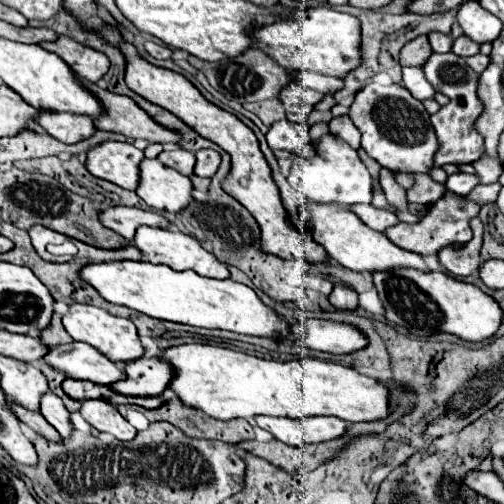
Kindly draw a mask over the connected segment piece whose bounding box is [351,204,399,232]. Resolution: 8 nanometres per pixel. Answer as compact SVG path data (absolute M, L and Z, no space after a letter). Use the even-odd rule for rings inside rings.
M355 204L351 206L351 210L361 218L363 224L367 224L369 228L377 230L377 232L385 232L385 228L391 228L393 224L399 224L399 218L387 210L379 210L371 204Z

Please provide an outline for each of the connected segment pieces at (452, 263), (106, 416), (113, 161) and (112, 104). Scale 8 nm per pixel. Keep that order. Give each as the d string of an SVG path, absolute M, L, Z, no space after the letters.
M473 218L469 222L471 230L473 230L473 240L463 244L463 246L449 246L443 248L439 252L439 260L441 264L455 276L469 276L473 272L477 272L481 268L481 242L483 242L483 224L479 222L479 218Z
M85 400L81 416L99 432L107 432L117 440L133 440L137 430L117 412L117 408L105 400Z
M103 142L87 152L85 168L89 174L113 182L125 190L135 190L139 184L139 162L143 152L127 142Z
M85 82L85 88L89 88L101 102L105 102L105 116L95 116L95 128L119 132L127 138L145 138L149 142L159 142L165 146L175 146L179 140L179 134L173 130L167 130L153 122L153 118L143 112L131 98L111 94L109 90L101 90L97 84Z

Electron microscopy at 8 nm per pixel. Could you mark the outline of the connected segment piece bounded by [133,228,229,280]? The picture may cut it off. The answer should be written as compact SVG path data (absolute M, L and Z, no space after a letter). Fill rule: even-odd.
M137 228L133 244L141 250L145 260L151 264L165 264L177 272L193 270L201 276L215 278L215 280L227 280L229 278L229 268L223 262L219 262L211 252L207 252L195 238L191 238L179 230L169 232L169 230L161 230L161 228Z

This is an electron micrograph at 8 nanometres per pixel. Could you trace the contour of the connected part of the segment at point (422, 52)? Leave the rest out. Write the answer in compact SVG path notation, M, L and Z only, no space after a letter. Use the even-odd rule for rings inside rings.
M419 36L417 40L411 40L411 44L407 44L401 50L401 64L421 68L429 60L431 54L433 54L433 50L427 42L427 36Z

